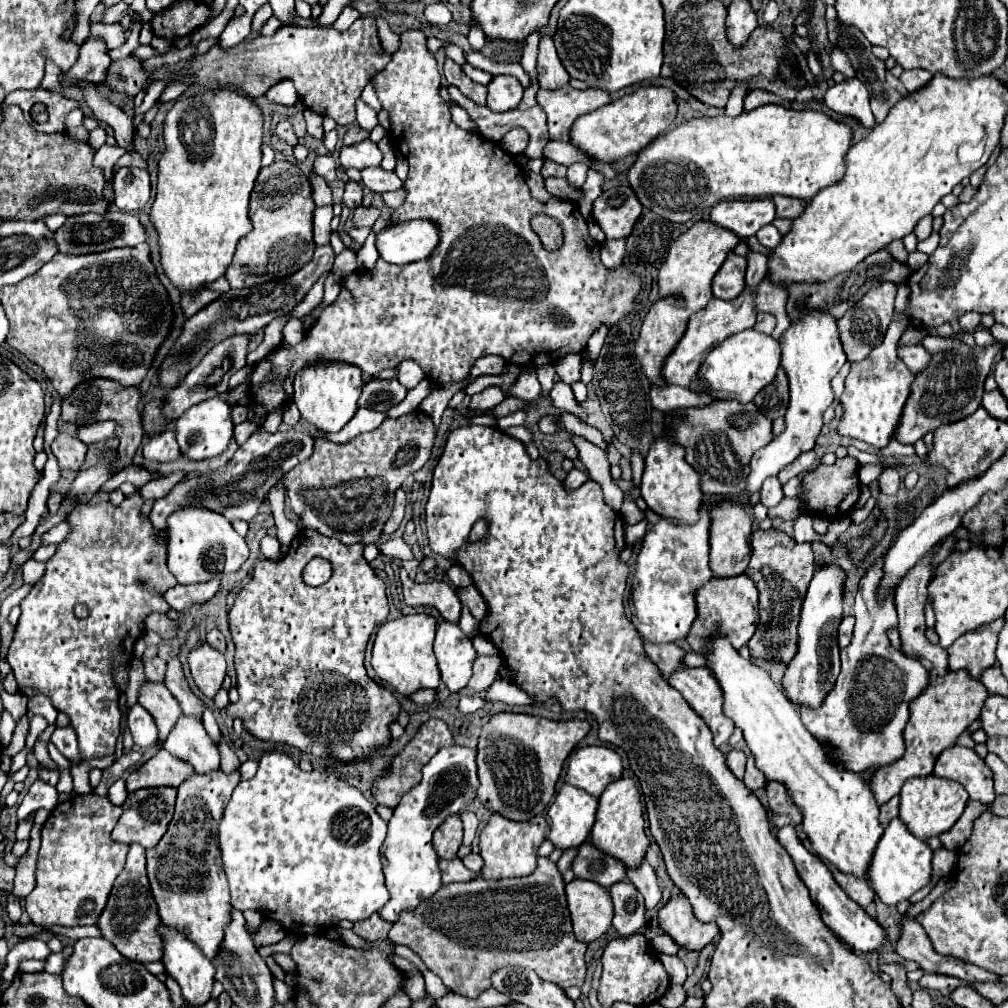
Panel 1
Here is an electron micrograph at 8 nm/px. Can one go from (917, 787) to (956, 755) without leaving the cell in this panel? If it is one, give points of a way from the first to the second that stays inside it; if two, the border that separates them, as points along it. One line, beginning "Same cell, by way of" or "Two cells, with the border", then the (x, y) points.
Two cells, with the border (934, 773), (935, 776), (950, 778), (962, 784), (969, 793), (970, 800)

